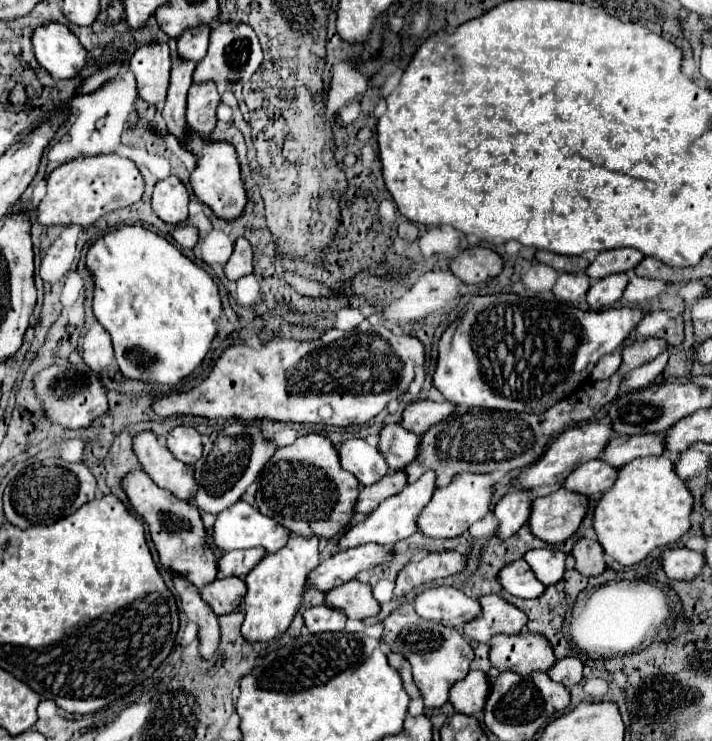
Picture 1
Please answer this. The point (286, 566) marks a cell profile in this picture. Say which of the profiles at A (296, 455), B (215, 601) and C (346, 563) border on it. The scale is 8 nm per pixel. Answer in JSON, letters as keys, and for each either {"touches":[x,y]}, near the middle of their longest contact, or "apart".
{"A":{"touches":[305,536]},"B":{"touches":[245,592]},"C":{"touches":[311,572]}}

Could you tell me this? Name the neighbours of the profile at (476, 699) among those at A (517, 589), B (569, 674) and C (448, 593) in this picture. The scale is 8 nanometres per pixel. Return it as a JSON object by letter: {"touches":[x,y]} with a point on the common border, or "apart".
{"A":"apart","B":"apart","C":"apart"}

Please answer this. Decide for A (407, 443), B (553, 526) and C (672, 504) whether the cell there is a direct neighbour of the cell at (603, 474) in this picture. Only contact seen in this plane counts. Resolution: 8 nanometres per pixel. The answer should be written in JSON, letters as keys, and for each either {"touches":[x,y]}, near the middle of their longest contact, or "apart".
{"A":"apart","B":{"touches":[576,491]},"C":{"touches":[612,485]}}

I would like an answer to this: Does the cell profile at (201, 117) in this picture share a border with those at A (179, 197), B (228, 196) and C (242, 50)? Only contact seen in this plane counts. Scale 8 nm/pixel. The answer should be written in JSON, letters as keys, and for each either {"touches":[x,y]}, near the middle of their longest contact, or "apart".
{"A":"apart","B":{"touches":[200,137]},"C":{"touches":[205,81]}}

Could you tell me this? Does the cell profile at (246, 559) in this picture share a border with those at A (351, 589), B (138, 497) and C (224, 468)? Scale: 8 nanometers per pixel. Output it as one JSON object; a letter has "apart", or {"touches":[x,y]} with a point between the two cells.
{"A":"apart","B":{"touches":[218,568]},"C":"apart"}

